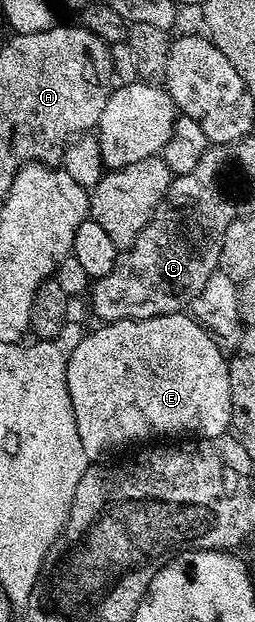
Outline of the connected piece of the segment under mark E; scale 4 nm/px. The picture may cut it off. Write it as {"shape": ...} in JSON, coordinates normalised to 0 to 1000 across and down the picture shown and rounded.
{"shape":[[[702,502],[690,505],[647,505],[643,508],[612,508],[608,511],[584,511],[580,514],[471,514],[467,518],[420,518],[380,526],[388,531],[369,531],[353,539],[310,542],[298,559],[275,568],[275,576],[259,582],[259,632],[275,637],[275,659],[290,664],[290,680],[298,682],[298,695],[314,704],[314,714],[322,715],[322,725],[337,728],[341,738],[369,740],[380,730],[400,730],[412,723],[447,723],[459,717],[494,717],[506,711],[557,711],[569,704],[604,704],[588,707],[620,707],[631,698],[745,698],[729,701],[773,701],[792,707],[855,707],[875,703],[871,696],[890,696],[902,691],[902,625],[894,624],[894,588],[878,580],[871,584],[871,569],[855,564],[855,556],[843,545],[831,542],[824,532],[788,524],[761,514],[761,511],[733,508],[725,503]]]}

